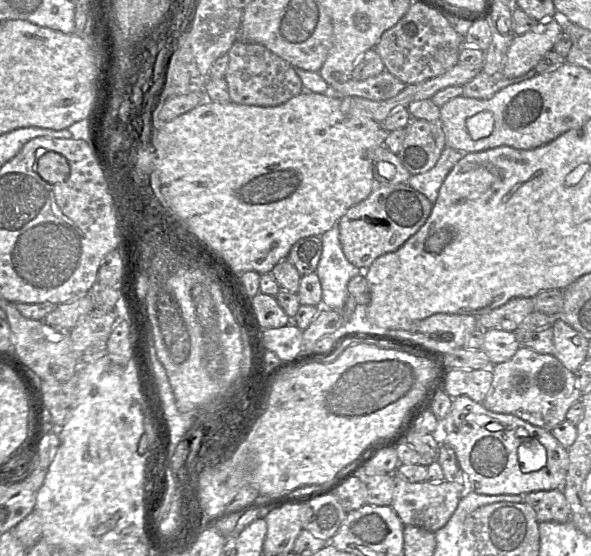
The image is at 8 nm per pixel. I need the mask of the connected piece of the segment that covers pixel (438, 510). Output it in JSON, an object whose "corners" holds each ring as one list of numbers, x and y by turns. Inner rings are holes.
{"corners":[[397,471,393,473,394,491,391,507,405,526,411,525,423,528,432,533,442,528,456,510,458,503,465,493,465,486,454,482,411,483,401,478]]}

